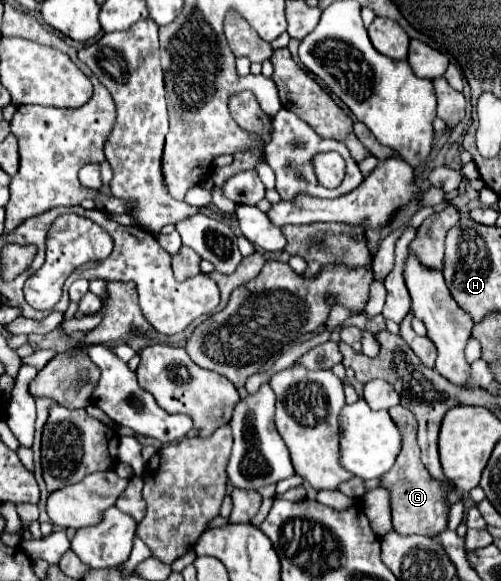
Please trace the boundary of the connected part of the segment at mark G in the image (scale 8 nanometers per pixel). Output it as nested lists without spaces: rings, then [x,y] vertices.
[[[400,404],[390,408],[388,412],[402,432],[402,452],[396,458],[394,470],[390,470],[390,474],[382,476],[382,486],[392,492],[392,524],[394,524],[394,530],[402,536],[408,536],[408,534],[434,536],[434,534],[446,530],[446,522],[448,522],[448,508],[446,508],[446,500],[442,498],[444,496],[442,486],[440,486],[440,482],[430,478],[428,470],[420,462],[420,448],[416,444],[418,422],[416,422],[414,414],[410,414],[410,410],[406,410]]]

